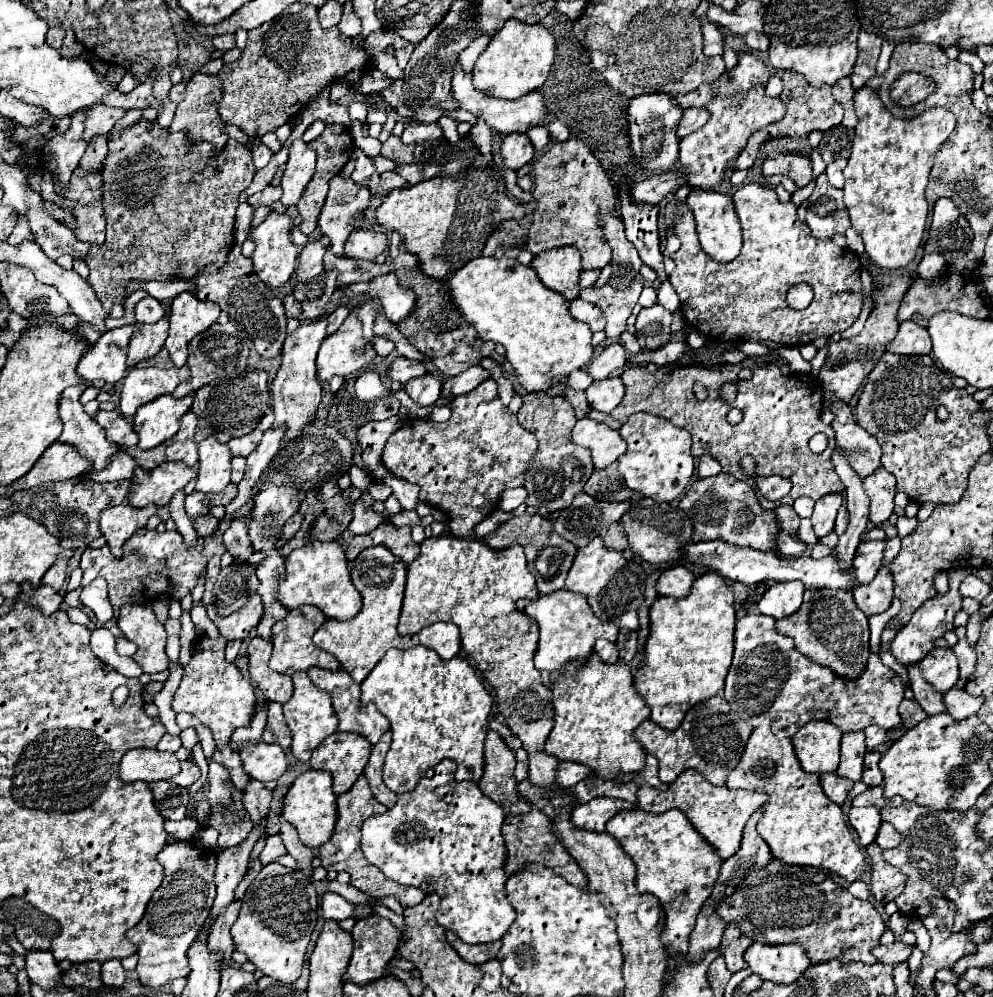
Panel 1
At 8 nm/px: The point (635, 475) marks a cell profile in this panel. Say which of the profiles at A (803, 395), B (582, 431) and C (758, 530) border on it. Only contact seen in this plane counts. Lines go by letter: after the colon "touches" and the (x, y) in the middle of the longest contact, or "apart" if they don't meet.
A: touches (673, 425)
B: touches (625, 443)
C: touches (684, 492)

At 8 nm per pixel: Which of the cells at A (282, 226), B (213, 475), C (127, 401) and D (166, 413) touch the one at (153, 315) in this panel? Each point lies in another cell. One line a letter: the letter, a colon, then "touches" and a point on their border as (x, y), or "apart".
A: apart
B: apart
C: apart
D: apart

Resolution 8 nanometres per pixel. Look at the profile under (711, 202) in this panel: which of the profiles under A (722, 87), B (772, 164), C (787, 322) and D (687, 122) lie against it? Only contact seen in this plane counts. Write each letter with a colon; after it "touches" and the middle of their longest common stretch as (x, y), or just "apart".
A: touches (701, 188)
B: apart
C: touches (742, 237)
D: apart

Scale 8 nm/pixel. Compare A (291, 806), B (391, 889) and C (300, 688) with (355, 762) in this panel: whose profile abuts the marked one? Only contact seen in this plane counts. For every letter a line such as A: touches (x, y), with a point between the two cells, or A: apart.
A: touches (331, 777)
B: touches (351, 786)
C: touches (319, 745)

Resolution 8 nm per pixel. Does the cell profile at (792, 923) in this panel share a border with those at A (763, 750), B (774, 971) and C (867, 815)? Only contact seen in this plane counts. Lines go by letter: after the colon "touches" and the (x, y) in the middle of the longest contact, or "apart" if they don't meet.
A: touches (790, 864)
B: touches (785, 944)
C: apart

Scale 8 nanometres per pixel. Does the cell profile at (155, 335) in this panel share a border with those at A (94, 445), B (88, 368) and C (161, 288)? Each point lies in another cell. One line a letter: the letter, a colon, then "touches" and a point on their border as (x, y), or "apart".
A: apart
B: touches (129, 344)
C: apart

